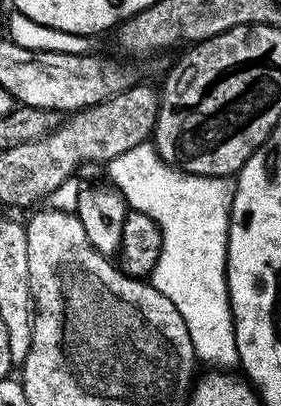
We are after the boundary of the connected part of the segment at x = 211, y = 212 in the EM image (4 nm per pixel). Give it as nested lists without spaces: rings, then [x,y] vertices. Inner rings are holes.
[[[147,142],[140,146],[132,146],[132,150],[124,150],[124,154],[120,154],[116,159],[109,161],[108,164],[109,183],[117,188],[118,193],[126,199],[127,205],[131,209],[148,214],[148,218],[152,218],[152,222],[156,222],[162,231],[162,245],[160,246],[160,258],[156,262],[153,272],[150,273],[149,283],[154,285],[156,290],[160,290],[160,294],[164,294],[164,298],[168,298],[168,302],[172,302],[172,306],[176,306],[176,310],[180,310],[180,318],[184,318],[184,326],[188,326],[188,338],[192,338],[192,346],[194,347],[195,357],[202,356],[230,356],[237,357],[236,350],[236,334],[234,333],[234,315],[230,309],[230,295],[226,289],[226,259],[228,258],[228,230],[230,229],[230,211],[232,210],[232,202],[234,201],[234,185],[235,181],[228,176],[197,176],[191,172],[184,172],[181,168],[175,168],[172,164],[166,164],[158,156],[158,152],[154,149],[153,143]]]

